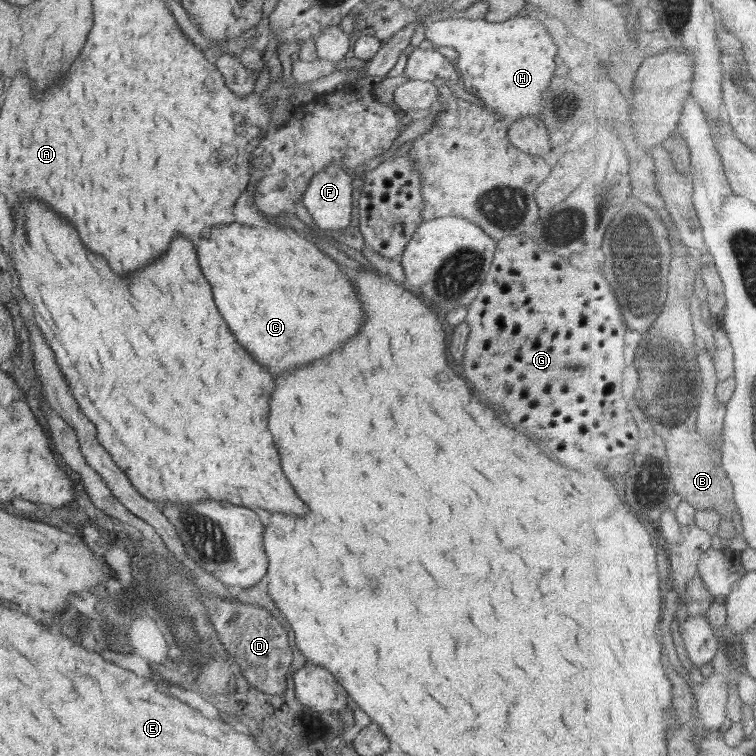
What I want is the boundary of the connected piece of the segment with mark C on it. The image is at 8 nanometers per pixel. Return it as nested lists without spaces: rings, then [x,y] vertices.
[[[236,221],[216,226],[198,240],[196,254],[200,268],[212,286],[214,302],[234,336],[260,364],[276,374],[330,354],[352,338],[362,324],[362,306],[348,272],[338,268],[338,263],[318,249],[313,240],[285,224],[279,224],[277,230],[250,227]]]

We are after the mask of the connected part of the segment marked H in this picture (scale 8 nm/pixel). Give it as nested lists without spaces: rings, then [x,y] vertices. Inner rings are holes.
[[[525,13],[514,15],[508,20],[499,23],[491,23],[484,19],[466,19],[446,16],[444,20],[436,21],[426,27],[425,36],[434,47],[451,46],[460,56],[455,65],[459,71],[461,86],[484,101],[489,108],[503,115],[507,123],[514,122],[522,117],[538,116],[542,110],[542,90],[548,88],[552,74],[554,74],[554,54],[556,44],[552,42],[550,33],[540,22],[528,17]]]

